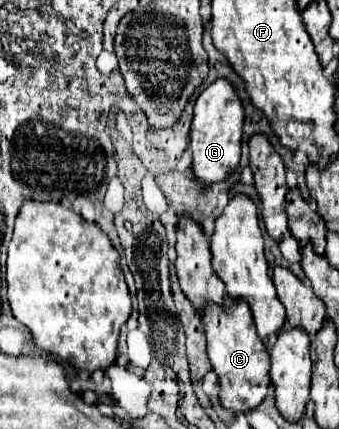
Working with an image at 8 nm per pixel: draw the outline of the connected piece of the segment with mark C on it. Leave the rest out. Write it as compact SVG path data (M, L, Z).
M227 303L225 309L215 309L215 305L207 307L203 313L203 327L207 335L207 353L213 365L213 371L219 377L219 401L231 413L245 413L261 405L269 389L269 353L259 341L255 333L255 325L251 321L251 311L247 305L231 305Z

